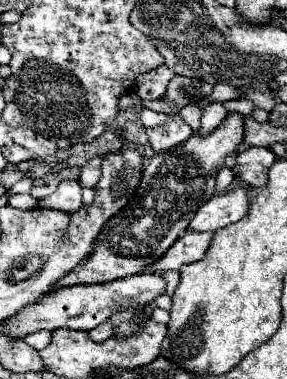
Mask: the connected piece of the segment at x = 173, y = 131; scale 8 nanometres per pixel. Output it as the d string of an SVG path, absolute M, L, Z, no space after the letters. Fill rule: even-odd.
M171 115L171 119L169 119L167 125L155 127L155 129L147 129L147 135L149 135L151 149L155 153L159 153L159 151L165 151L169 147L175 147L175 145L185 143L185 139L189 139L193 135L193 131L177 115Z

